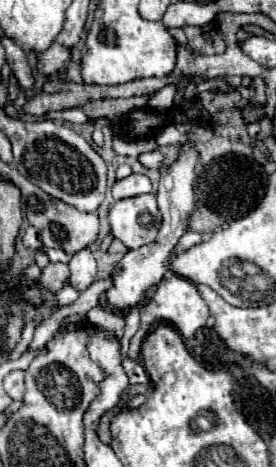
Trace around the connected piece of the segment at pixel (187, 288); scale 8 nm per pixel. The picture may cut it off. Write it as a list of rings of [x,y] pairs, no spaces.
[[[173,276],[173,278],[169,278],[169,280],[163,280],[163,282],[159,282],[159,288],[157,288],[155,296],[151,298],[151,302],[141,308],[141,326],[139,326],[137,334],[131,338],[129,356],[131,356],[133,360],[139,358],[143,340],[147,338],[147,334],[149,334],[157,324],[169,324],[169,322],[171,322],[171,326],[175,326],[177,332],[187,332],[187,338],[193,338],[195,332],[206,325],[207,318],[209,318],[207,304],[205,304],[205,300],[201,298],[201,294],[197,292],[197,288],[193,286],[193,282],[183,280],[183,278],[177,278],[177,276]]]

